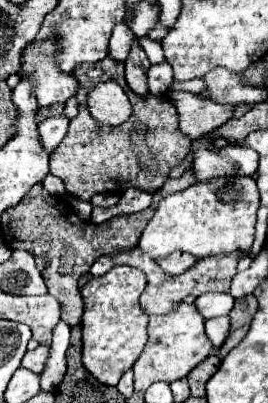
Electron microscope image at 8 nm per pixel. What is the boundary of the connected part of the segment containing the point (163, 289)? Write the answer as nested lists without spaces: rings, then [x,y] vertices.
[[[133,247],[133,249],[125,249],[125,251],[117,251],[113,255],[103,255],[99,257],[93,265],[91,265],[91,275],[105,275],[111,267],[115,265],[131,265],[131,267],[137,267],[141,269],[145,275],[147,275],[147,287],[143,291],[143,297],[141,297],[141,307],[145,309],[145,313],[149,315],[163,315],[163,313],[169,313],[173,311],[173,307],[177,307],[183,297],[187,295],[201,295],[201,293],[209,293],[209,291],[221,291],[221,293],[227,293],[229,287],[231,287],[231,279],[233,275],[237,273],[237,263],[241,257],[247,257],[249,253],[241,253],[241,251],[235,251],[231,255],[215,255],[215,257],[205,257],[205,259],[199,259],[193,267],[189,267],[185,273],[181,275],[167,275],[163,273],[163,269],[147,255],[143,253],[139,247]]]

